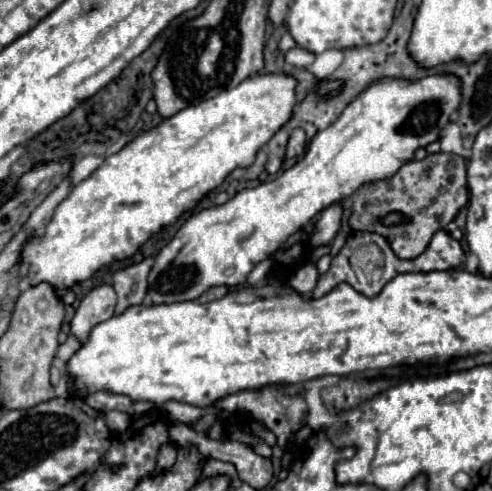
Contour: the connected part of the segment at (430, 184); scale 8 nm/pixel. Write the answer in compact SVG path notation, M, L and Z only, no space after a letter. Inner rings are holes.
M434 153L434 155L426 155L426 159L422 161L408 161L406 165L400 167L400 171L386 179L386 181L372 181L362 185L352 197L352 213L348 217L348 225L352 231L372 231L382 235L392 251L400 257L400 259L414 259L418 257L430 243L432 235L440 229L444 229L456 215L458 211L468 203L468 183L466 183L466 161L460 155L452 155L452 153ZM364 215L370 215L370 223L364 223Z

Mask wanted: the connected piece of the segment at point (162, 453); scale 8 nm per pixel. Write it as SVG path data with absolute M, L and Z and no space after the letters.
M166 443L160 447L158 451L158 461L156 461L156 469L168 469L176 463L176 445Z

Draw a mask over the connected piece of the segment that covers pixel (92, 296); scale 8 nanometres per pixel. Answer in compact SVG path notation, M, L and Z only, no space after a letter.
M100 285L94 291L90 291L82 299L82 303L76 309L76 315L70 323L72 325L72 335L80 343L84 343L88 339L90 331L98 323L102 323L102 321L106 321L114 315L114 305L116 305L116 293L114 293L112 285Z

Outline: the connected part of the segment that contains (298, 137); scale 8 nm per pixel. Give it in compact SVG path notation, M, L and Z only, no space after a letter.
M294 129L290 135L290 141L288 141L286 157L288 159L298 157L298 155L304 155L304 151L306 151L306 133L304 133L304 129Z

